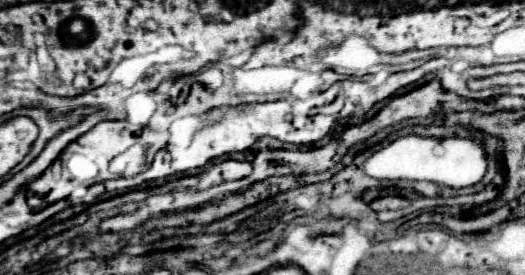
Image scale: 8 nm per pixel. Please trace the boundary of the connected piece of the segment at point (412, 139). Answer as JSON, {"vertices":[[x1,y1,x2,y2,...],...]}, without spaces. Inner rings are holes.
{"vertices":[[403,135,389,145,375,151,365,159,365,173,375,179,411,179,411,181,435,181,449,187,467,187,483,179,487,171,485,145,477,137,421,137]]}

